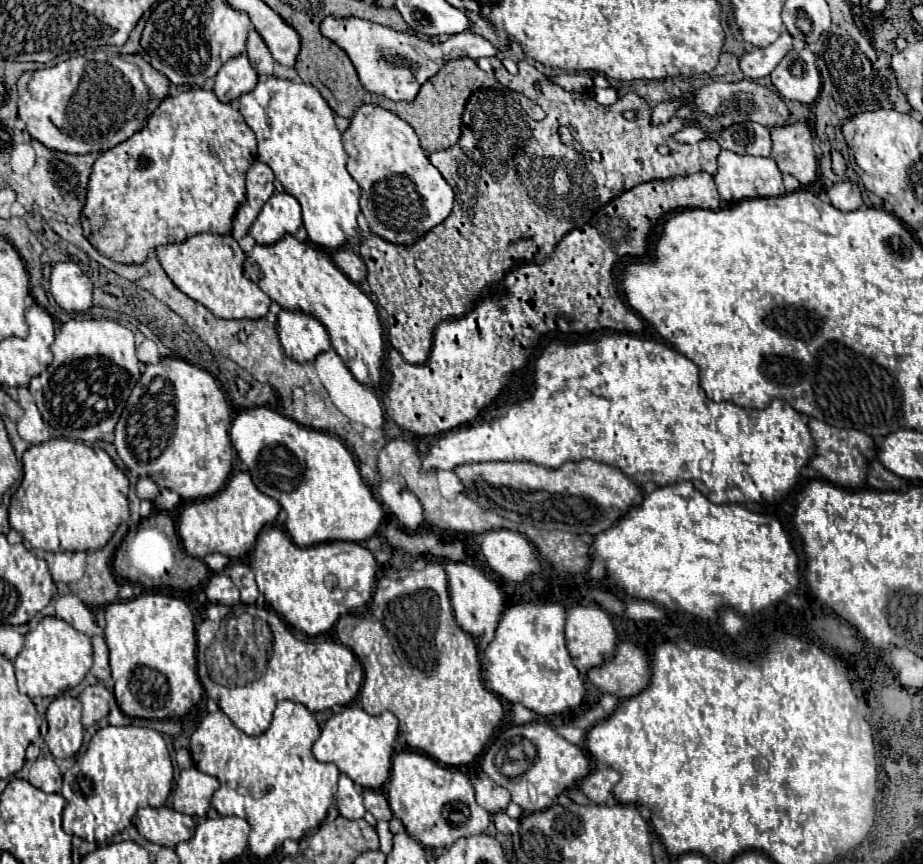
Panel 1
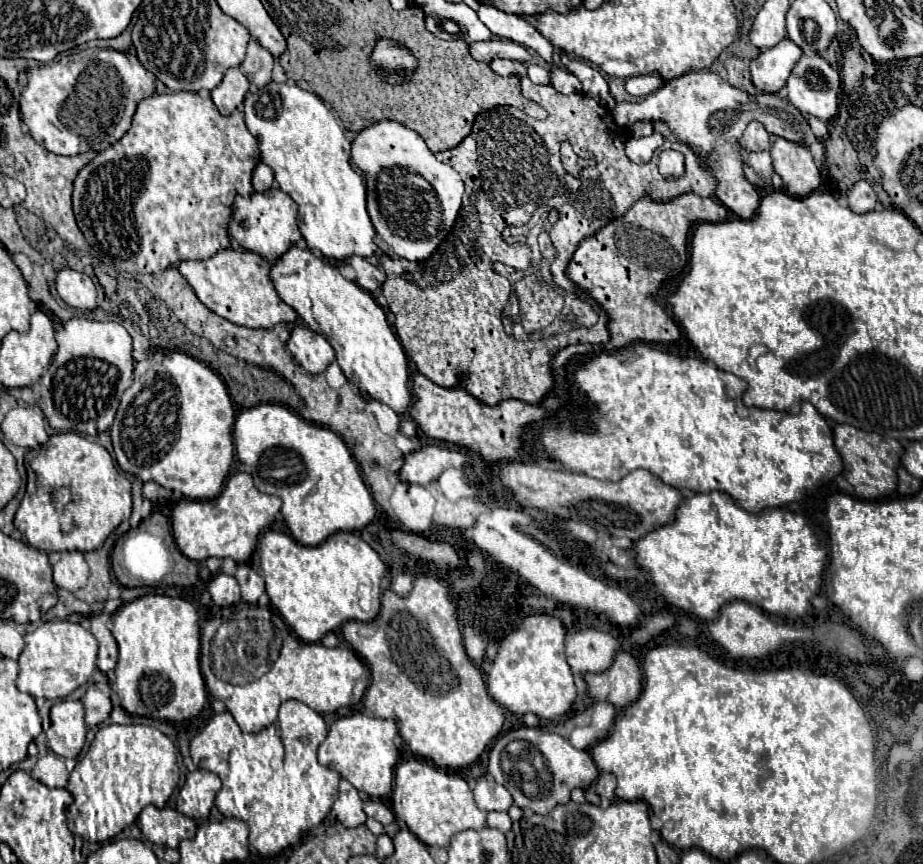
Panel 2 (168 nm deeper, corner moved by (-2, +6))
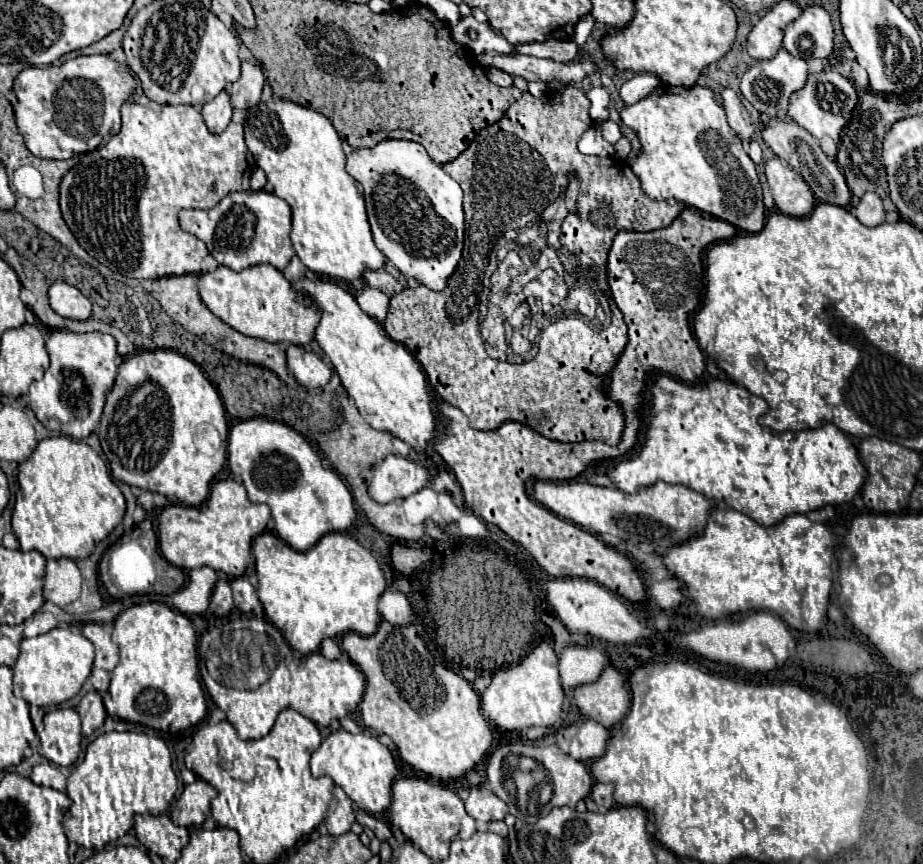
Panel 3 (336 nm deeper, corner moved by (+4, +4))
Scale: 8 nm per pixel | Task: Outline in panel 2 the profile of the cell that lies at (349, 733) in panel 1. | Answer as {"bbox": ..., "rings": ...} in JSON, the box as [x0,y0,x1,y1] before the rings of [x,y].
{"bbox":[318,712,398,798],"rings":[[[364,712],[344,716],[330,726],[326,740],[318,748],[318,762],[336,770],[358,792],[364,792],[370,798],[386,798],[392,792],[394,768],[398,762],[398,750],[394,746],[396,734],[398,728],[394,720],[374,718]]]}

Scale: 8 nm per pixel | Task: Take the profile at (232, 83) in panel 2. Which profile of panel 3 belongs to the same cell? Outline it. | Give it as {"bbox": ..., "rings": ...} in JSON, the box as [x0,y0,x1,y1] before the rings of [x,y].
{"bbox":[202,90,234,134],"rings":[[[222,90],[214,100],[206,102],[206,104],[202,106],[202,116],[204,116],[204,122],[206,122],[208,130],[214,132],[214,134],[224,132],[226,126],[230,124],[232,110],[234,110],[234,108],[232,108],[228,90]]]}

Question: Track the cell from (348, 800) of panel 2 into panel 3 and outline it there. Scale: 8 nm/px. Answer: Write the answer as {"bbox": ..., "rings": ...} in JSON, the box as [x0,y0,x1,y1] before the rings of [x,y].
{"bbox":[326,786,354,836],"rings":[[[336,786],[332,792],[332,802],[328,808],[328,818],[326,818],[328,832],[332,836],[340,836],[350,830],[352,822],[354,822],[354,802],[346,796],[342,788]]]}

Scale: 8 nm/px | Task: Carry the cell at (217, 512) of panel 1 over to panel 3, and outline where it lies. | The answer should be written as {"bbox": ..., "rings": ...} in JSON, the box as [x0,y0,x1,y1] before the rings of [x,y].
{"bbox":[158,478,270,578],"rings":[[[232,478],[220,480],[212,486],[210,498],[202,506],[170,504],[162,510],[158,520],[160,550],[170,564],[182,570],[194,570],[206,564],[226,572],[230,578],[242,576],[250,560],[252,538],[262,534],[268,520],[270,508],[266,504],[250,502],[244,484]]]}

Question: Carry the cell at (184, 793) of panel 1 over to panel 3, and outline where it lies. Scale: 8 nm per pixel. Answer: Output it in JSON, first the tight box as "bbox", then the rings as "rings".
{"bbox":[170,778,218,826],"rings":[[[202,778],[184,786],[180,798],[176,800],[176,804],[170,812],[174,824],[178,824],[178,826],[202,824],[206,814],[210,814],[210,802],[216,796],[218,796],[218,790]]]}

